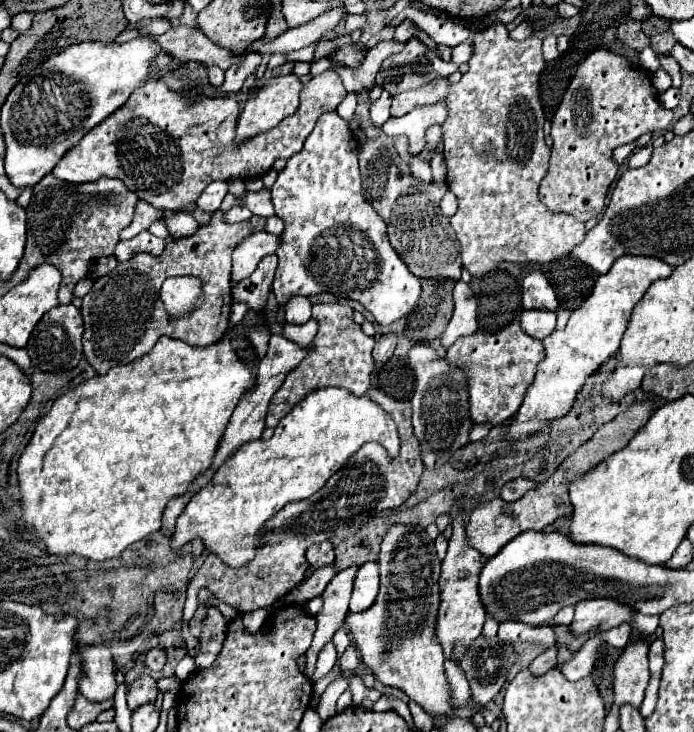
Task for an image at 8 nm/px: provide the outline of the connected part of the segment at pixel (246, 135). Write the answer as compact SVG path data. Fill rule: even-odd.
M294 73L266 79L256 93L248 95L238 119L238 141L246 141L268 131L276 127L278 121L292 115L298 109L300 91L302 83Z

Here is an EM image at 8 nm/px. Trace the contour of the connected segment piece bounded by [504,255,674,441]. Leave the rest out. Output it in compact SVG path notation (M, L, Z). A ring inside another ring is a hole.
M624 255L614 261L612 269L606 275L600 275L596 279L592 293L578 309L572 311L568 325L562 331L554 331L542 341L546 347L546 355L538 363L536 377L530 389L526 391L518 413L508 423L508 429L504 433L508 441L524 441L530 435L538 433L548 421L560 419L572 411L574 401L586 379L596 373L604 361L618 353L632 309L644 297L646 289L656 279L670 277L672 271L674 267L662 263L662 259L644 255Z

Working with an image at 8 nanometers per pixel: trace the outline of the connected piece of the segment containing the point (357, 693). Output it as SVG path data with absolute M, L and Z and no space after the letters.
M352 675L348 677L348 680L350 681L348 689L352 693L353 706L360 706L360 703L364 699L370 699L370 701L376 702L381 697L381 693L375 688L368 689L365 687L361 677Z

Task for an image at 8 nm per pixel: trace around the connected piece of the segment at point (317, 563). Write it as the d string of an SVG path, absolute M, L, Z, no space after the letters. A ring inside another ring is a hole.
M330 541L316 543L316 545L312 545L312 547L306 551L306 559L308 559L308 563L310 563L314 569L332 565L332 563L334 563L334 545L332 545Z

